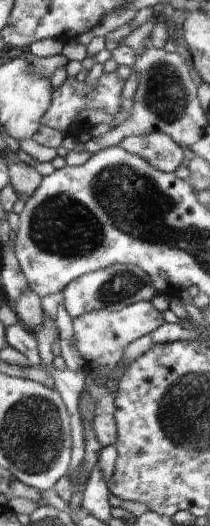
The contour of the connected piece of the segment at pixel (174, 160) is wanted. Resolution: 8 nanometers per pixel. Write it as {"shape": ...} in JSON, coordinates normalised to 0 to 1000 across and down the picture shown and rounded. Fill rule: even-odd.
{"shape":[[[781,253],[600,260],[571,276],[595,287],[695,302],[752,325],[819,329],[862,316],[881,300],[871,283]]]}

